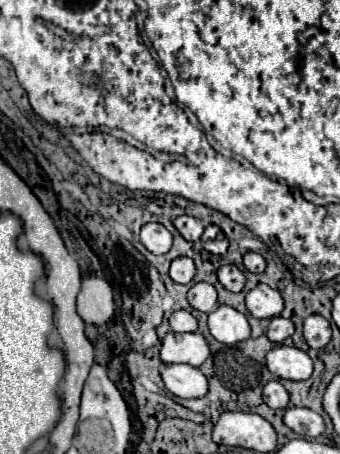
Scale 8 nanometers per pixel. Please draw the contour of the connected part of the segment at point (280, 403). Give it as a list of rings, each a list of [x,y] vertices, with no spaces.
[[[269,381],[263,387],[263,401],[273,409],[285,409],[289,403],[289,393],[279,381]]]

